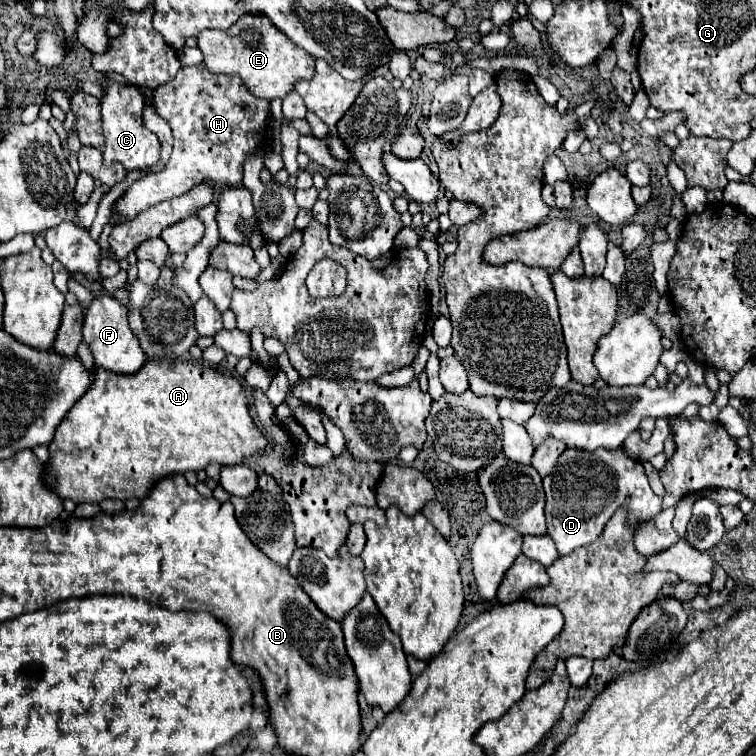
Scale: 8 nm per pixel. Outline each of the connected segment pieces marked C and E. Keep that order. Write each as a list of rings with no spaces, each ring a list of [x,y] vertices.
[[[106,75],[100,77],[100,85],[104,91],[104,95],[100,99],[102,131],[104,131],[104,139],[106,139],[106,147],[102,151],[104,165],[110,167],[114,161],[118,161],[126,167],[126,171],[146,169],[146,167],[154,165],[160,159],[160,143],[158,143],[158,137],[152,131],[148,131],[142,123],[144,95],[140,93],[140,89],[136,85],[116,83],[116,81],[108,79]]]
[[[246,15],[234,23],[230,31],[202,31],[198,35],[198,49],[202,51],[204,65],[210,73],[240,75],[252,95],[268,101],[276,97],[282,99],[294,89],[298,79],[310,79],[314,75],[314,57],[292,43],[264,15]]]

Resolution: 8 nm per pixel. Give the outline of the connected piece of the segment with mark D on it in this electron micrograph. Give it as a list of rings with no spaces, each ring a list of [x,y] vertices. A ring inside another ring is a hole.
[[[566,449],[554,467],[554,473],[544,479],[546,491],[546,525],[548,535],[554,539],[558,555],[568,555],[578,547],[590,545],[598,539],[604,525],[612,517],[612,513],[624,505],[626,497],[630,497],[628,505],[628,523],[636,527],[640,519],[652,517],[662,511],[662,499],[654,495],[648,485],[648,477],[640,461],[630,459],[624,449],[598,449],[598,451],[578,451]]]

